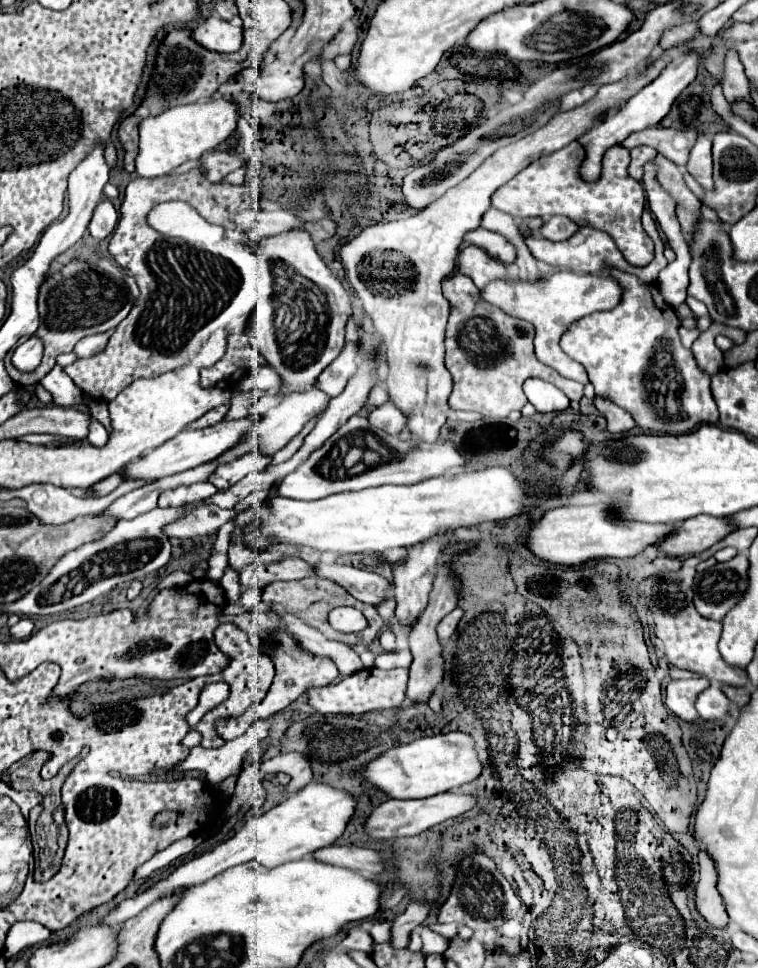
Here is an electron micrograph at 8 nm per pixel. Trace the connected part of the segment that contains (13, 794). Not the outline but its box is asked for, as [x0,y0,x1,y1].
[3,785,41,817]

